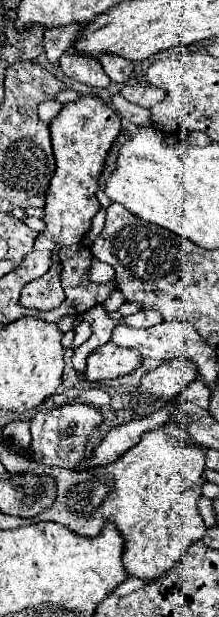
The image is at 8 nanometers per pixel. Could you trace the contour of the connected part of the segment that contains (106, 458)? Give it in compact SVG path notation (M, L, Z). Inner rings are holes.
M158 411L158 413L152 413L150 417L132 419L120 427L114 427L106 435L106 439L94 449L92 459L84 461L78 469L86 469L86 467L94 467L94 465L106 465L106 463L116 461L124 451L128 451L130 447L134 447L140 441L142 433L162 427L168 421L168 417L170 415L164 415Z

